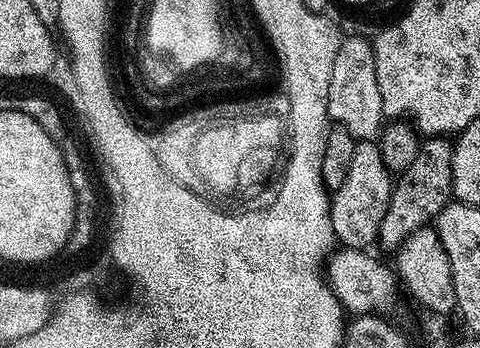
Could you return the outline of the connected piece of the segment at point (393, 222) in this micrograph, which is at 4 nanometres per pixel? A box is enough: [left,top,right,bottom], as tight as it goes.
[379,136,453,252]

